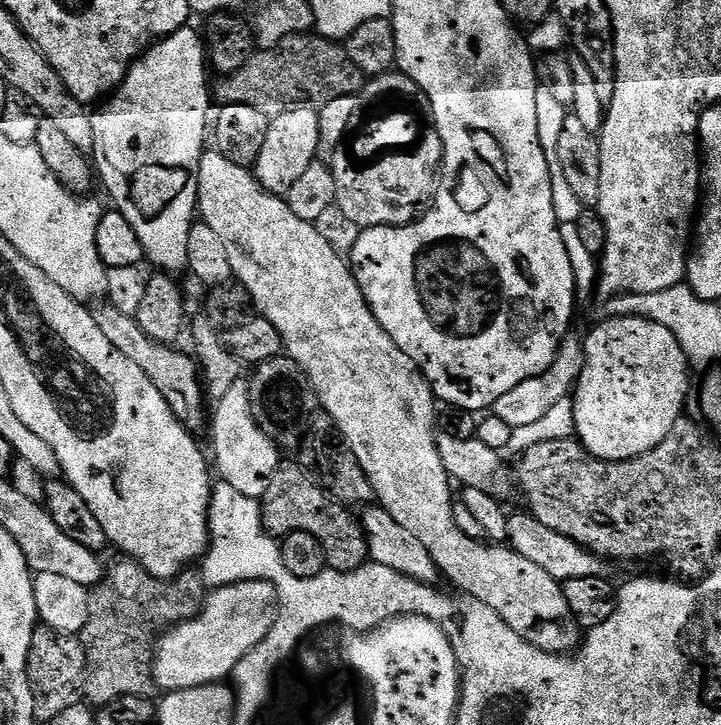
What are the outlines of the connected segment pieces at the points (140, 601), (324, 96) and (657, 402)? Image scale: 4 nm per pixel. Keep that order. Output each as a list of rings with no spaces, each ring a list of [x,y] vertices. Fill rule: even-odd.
[[[120,558],[103,580],[89,591],[90,618],[78,636],[84,644],[84,649],[88,651],[87,699],[93,705],[103,706],[127,696],[151,697],[152,691],[157,691],[158,688],[152,669],[158,638],[177,624],[195,618],[204,609],[205,599],[206,589],[199,571],[185,570],[174,580],[159,580],[145,572],[144,567],[135,560]]]
[[[301,34],[287,36],[272,48],[256,50],[240,70],[216,81],[214,96],[220,99],[221,105],[254,106],[254,110],[262,110],[262,114],[271,118],[305,102],[319,106],[334,102],[334,98],[359,96],[366,77],[350,62],[347,47],[335,40],[325,40],[319,34]]]
[[[619,316],[617,320],[606,320],[597,323],[597,325],[597,328],[589,336],[585,335],[583,337],[584,369],[580,375],[580,381],[575,386],[574,395],[571,397],[574,406],[574,422],[576,423],[575,435],[587,452],[598,460],[638,458],[642,454],[657,448],[666,438],[666,434],[670,434],[670,430],[674,430],[674,426],[685,415],[684,403],[688,400],[688,368],[690,369],[690,361],[688,355],[682,350],[682,346],[678,346],[678,338],[674,338],[674,334],[670,334],[670,330],[666,330],[666,326],[662,326],[653,320],[645,320],[643,316]]]

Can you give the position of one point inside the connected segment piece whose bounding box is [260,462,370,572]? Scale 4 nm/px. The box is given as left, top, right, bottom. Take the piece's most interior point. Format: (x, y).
(294, 502)

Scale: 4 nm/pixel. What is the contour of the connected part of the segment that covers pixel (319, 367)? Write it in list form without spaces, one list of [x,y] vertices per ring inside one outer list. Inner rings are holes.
[[[205,151],[200,159],[196,199],[199,219],[222,238],[222,246],[230,254],[233,277],[250,294],[255,311],[282,334],[284,352],[302,366],[315,399],[320,399],[337,432],[354,450],[379,507],[394,514],[394,522],[406,526],[430,550],[443,579],[456,587],[453,589],[490,606],[510,630],[543,652],[571,653],[581,643],[582,628],[566,602],[561,581],[550,578],[542,566],[534,566],[530,558],[522,558],[510,546],[468,536],[455,522],[453,485],[440,457],[438,401],[432,386],[374,318],[349,261],[336,253],[316,224],[302,222],[285,197],[267,192],[249,169],[230,162],[220,152]]]

